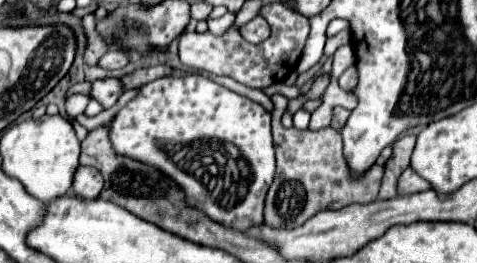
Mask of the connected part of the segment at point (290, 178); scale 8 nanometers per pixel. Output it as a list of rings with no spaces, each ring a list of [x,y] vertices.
[[[277,94],[271,96],[271,102],[275,102],[271,116],[273,142],[277,152],[277,172],[265,200],[265,224],[271,224],[273,228],[297,228],[321,210],[341,210],[351,204],[369,204],[377,200],[379,184],[383,178],[383,166],[375,164],[367,172],[367,176],[353,180],[343,158],[341,134],[337,130],[287,130],[281,124],[281,114],[285,112],[287,98]]]

